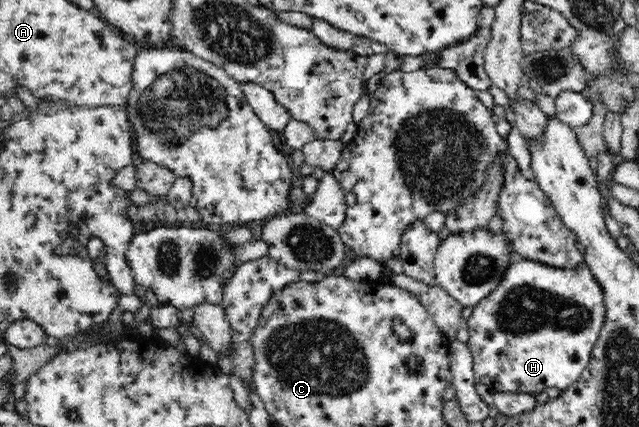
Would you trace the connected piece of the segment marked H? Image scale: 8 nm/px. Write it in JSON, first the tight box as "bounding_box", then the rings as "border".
{"bounding_box":[463,259,607,397],"border":[[[522,259],[520,262],[509,261],[504,268],[504,274],[500,276],[500,282],[488,292],[488,296],[478,300],[472,308],[472,314],[468,320],[463,321],[467,324],[469,338],[466,343],[470,355],[472,355],[473,381],[489,386],[492,393],[524,393],[535,397],[545,392],[546,388],[558,388],[565,391],[570,388],[577,380],[580,380],[592,358],[592,351],[598,342],[600,333],[603,330],[607,304],[603,286],[599,283],[595,273],[592,272],[590,265],[584,260],[580,264],[570,266],[570,268],[556,268],[555,265],[544,264],[538,260]]]}

